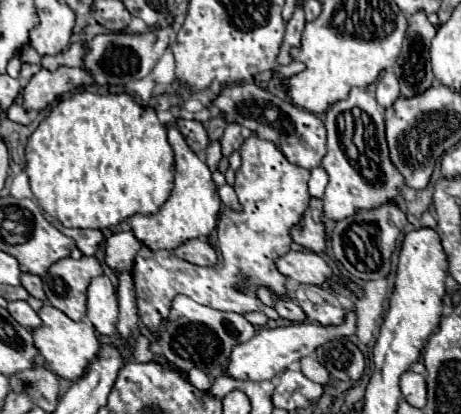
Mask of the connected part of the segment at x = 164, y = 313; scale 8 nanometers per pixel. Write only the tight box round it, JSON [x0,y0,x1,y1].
[132,137,310,339]

